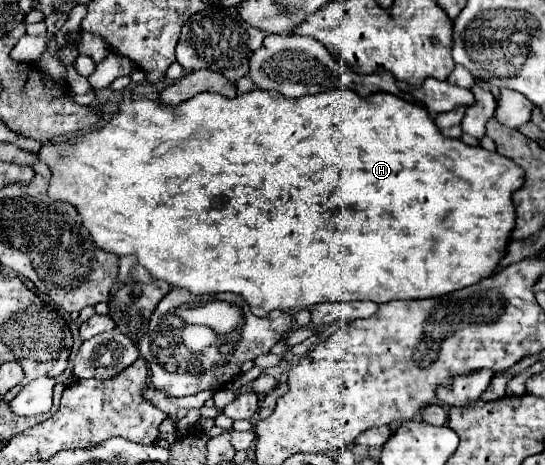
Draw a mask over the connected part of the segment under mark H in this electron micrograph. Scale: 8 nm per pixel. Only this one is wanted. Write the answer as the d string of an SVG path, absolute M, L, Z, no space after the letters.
M260 88L236 98L226 98L216 92L200 92L176 106L164 106L148 99L125 98L104 128L86 132L84 136L62 144L46 142L38 154L52 170L48 196L52 200L70 202L78 210L84 228L100 250L112 252L116 256L136 254L140 264L156 280L186 288L192 294L240 294L256 316L266 316L272 310L312 308L314 304L326 300L372 300L382 304L390 300L434 298L488 278L498 270L498 262L506 254L510 230L514 228L516 220L510 196L512 190L520 188L524 180L522 168L508 158L498 156L496 152L488 152L480 146L466 146L462 140L442 136L426 108L404 102L402 98L389 93L378 92L363 97L348 88L336 88L294 100L278 94L276 90L266 92Z

